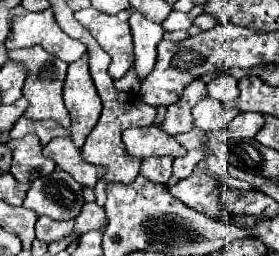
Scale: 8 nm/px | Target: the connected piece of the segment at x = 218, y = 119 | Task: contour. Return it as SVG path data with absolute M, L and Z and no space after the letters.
M205 96L201 102L197 102L191 108L191 114L193 114L197 128L201 128L205 132L217 132L217 130L225 128L239 114L239 110L237 108L225 108L219 100Z

